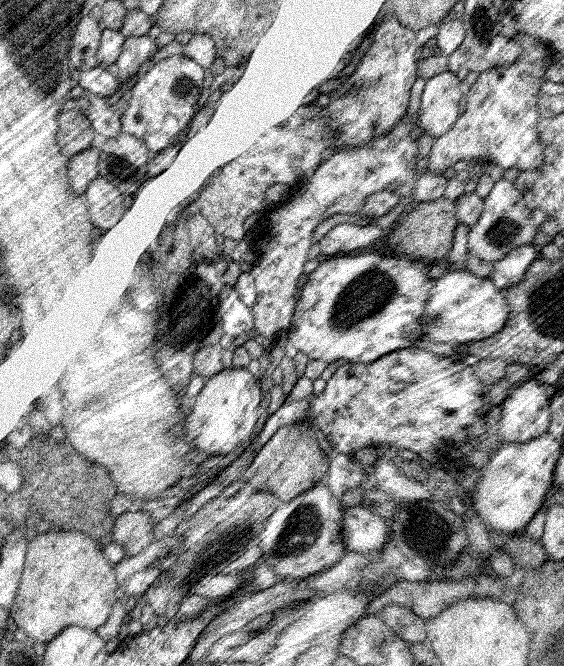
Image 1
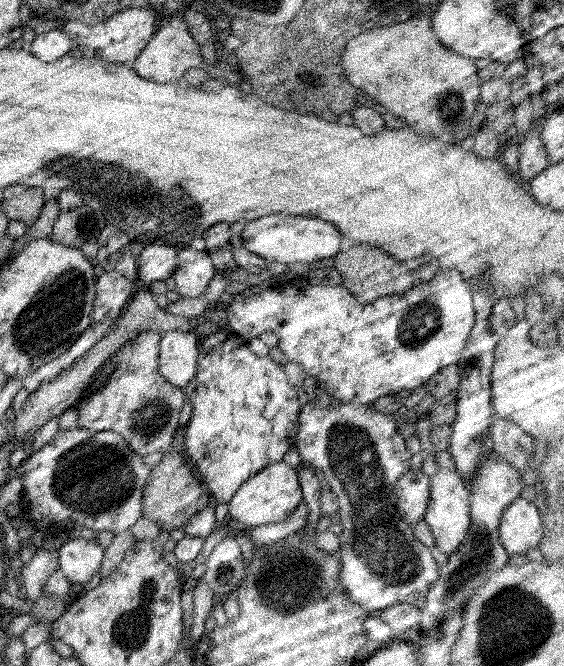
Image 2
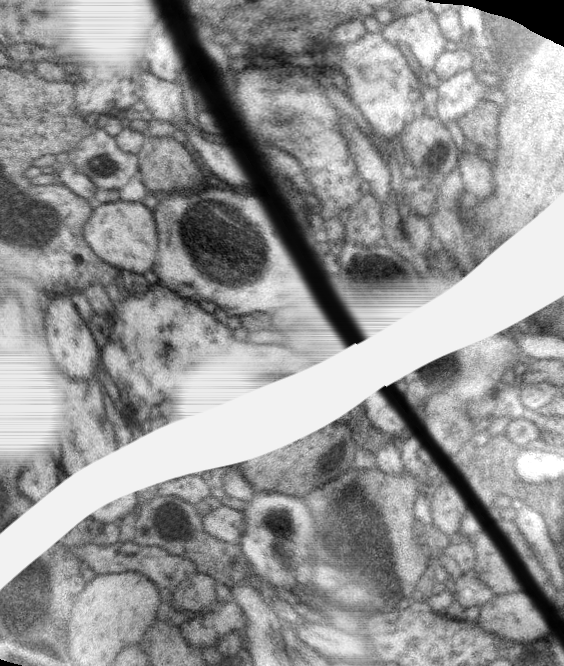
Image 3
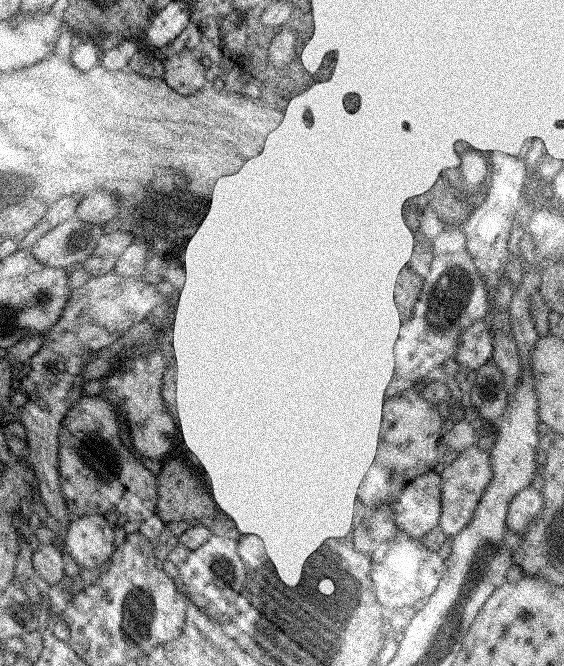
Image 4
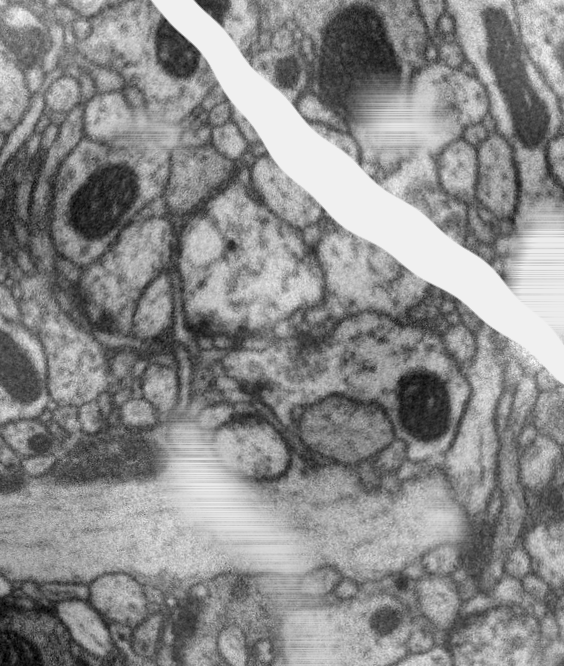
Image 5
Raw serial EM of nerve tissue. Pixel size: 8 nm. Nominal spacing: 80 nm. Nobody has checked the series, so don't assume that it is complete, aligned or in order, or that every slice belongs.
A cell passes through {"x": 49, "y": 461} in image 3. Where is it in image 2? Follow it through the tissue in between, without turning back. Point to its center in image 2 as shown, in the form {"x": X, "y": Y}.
{"x": 520, "y": 529}

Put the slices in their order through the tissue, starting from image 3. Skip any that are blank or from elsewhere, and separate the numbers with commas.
3, 1, 4, 5, 2

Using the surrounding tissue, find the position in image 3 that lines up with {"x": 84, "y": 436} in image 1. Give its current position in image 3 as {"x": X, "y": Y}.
{"x": 469, "y": 431}

